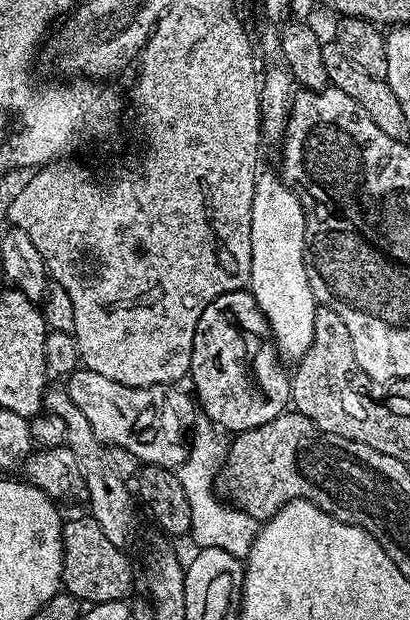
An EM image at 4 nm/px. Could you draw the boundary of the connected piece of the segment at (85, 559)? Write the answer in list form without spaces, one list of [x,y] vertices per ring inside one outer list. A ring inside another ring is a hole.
[[[89,515],[63,522],[63,583],[62,588],[72,593],[80,603],[121,601],[131,596],[135,573],[131,561],[120,546],[109,543],[105,531]]]

